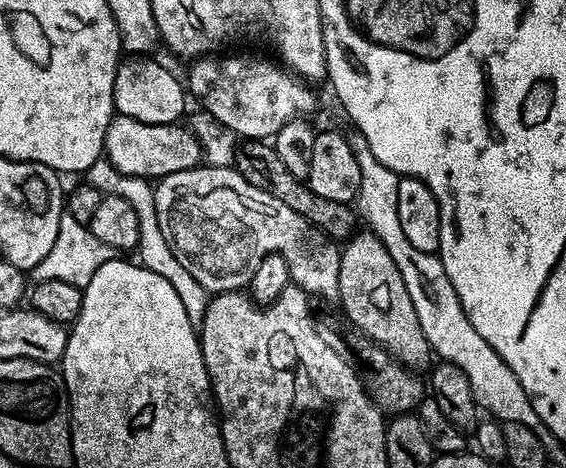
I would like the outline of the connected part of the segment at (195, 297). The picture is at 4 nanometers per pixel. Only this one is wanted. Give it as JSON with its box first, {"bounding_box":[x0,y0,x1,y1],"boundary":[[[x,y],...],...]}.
{"bounding_box":[84,158,211,326],"boundary":[[[105,158],[97,160],[84,173],[84,180],[85,183],[91,184],[93,188],[101,188],[103,193],[124,198],[124,202],[132,205],[132,210],[136,210],[136,218],[140,218],[140,238],[136,249],[137,263],[141,264],[143,268],[152,270],[152,274],[160,274],[160,278],[172,282],[172,290],[176,290],[180,302],[184,302],[184,311],[188,313],[190,321],[196,326],[201,325],[211,297],[208,295],[206,288],[200,286],[200,282],[196,282],[196,278],[192,278],[192,274],[188,274],[188,269],[180,263],[180,258],[176,258],[168,238],[164,238],[164,230],[160,230],[160,222],[156,214],[155,185],[149,179],[141,176],[124,175]]]}

